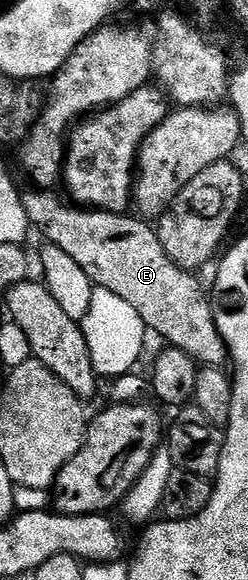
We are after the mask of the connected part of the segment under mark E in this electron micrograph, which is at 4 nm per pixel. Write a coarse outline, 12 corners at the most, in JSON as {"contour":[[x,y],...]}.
{"contour":[[21,198],[48,244],[198,366],[229,361],[200,276],[140,216]]}

